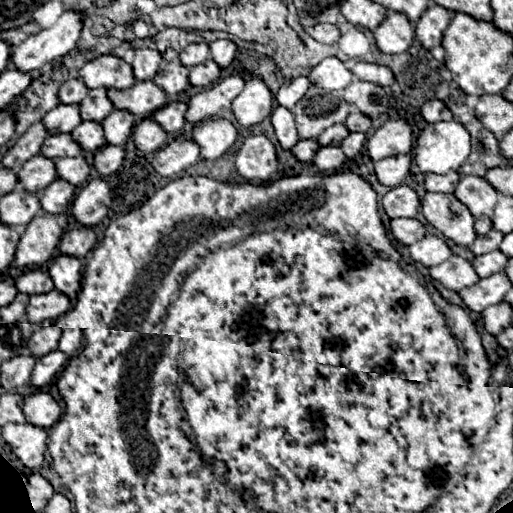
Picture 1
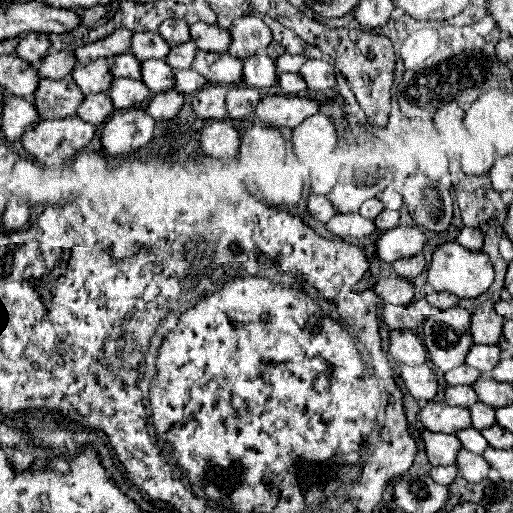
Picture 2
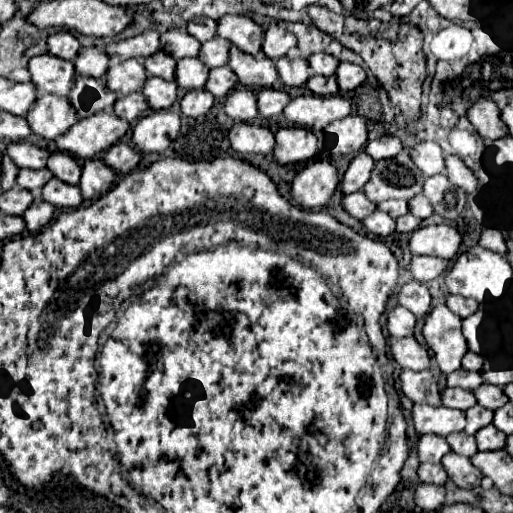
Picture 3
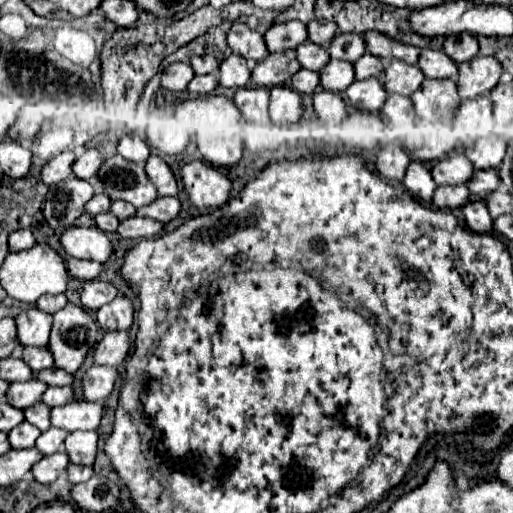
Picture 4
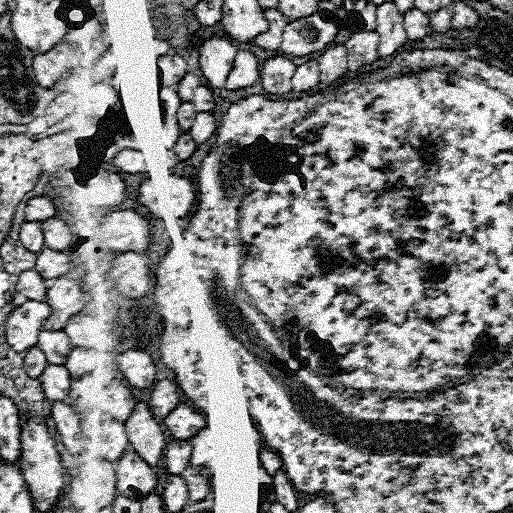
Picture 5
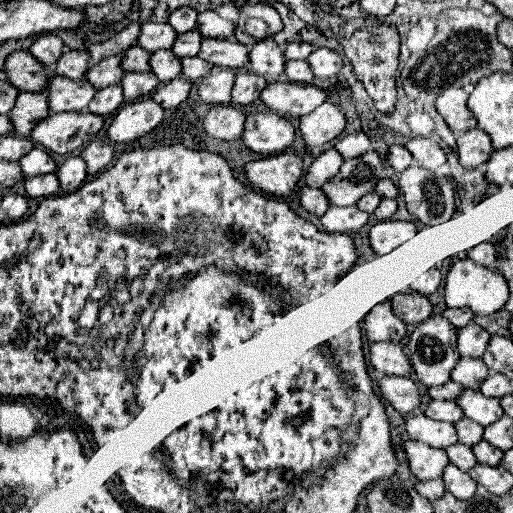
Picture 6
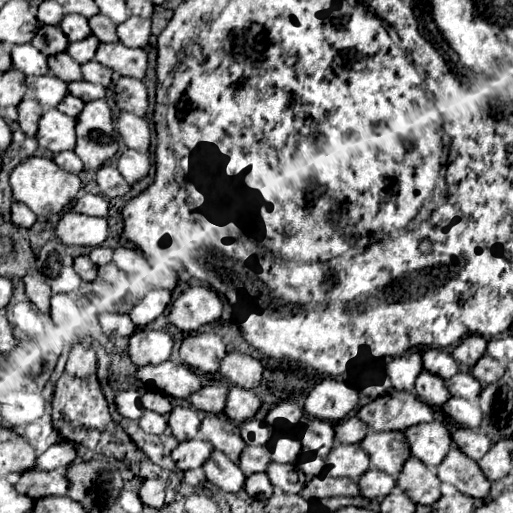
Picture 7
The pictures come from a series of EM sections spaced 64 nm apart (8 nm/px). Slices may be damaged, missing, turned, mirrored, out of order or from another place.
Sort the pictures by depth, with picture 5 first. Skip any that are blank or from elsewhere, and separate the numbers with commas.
5, 1, 3, 7, 4, 2, 6

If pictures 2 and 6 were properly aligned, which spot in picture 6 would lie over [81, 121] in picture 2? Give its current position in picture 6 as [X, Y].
[96, 113]

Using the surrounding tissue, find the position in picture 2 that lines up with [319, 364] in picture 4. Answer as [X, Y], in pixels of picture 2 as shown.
[206, 364]

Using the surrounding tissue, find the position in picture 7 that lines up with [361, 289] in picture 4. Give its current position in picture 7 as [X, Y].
[380, 250]

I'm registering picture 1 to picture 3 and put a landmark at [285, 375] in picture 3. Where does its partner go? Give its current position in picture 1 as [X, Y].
[330, 339]

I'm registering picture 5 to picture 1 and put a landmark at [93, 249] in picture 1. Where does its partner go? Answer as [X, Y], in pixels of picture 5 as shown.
[179, 389]

